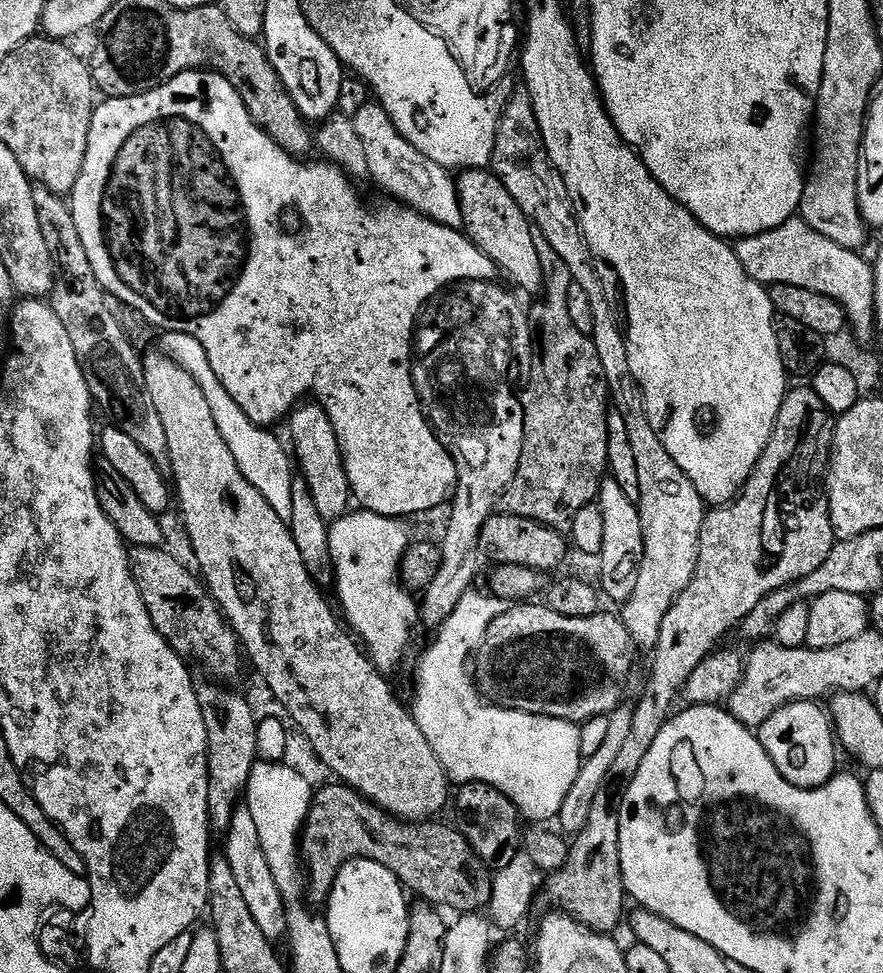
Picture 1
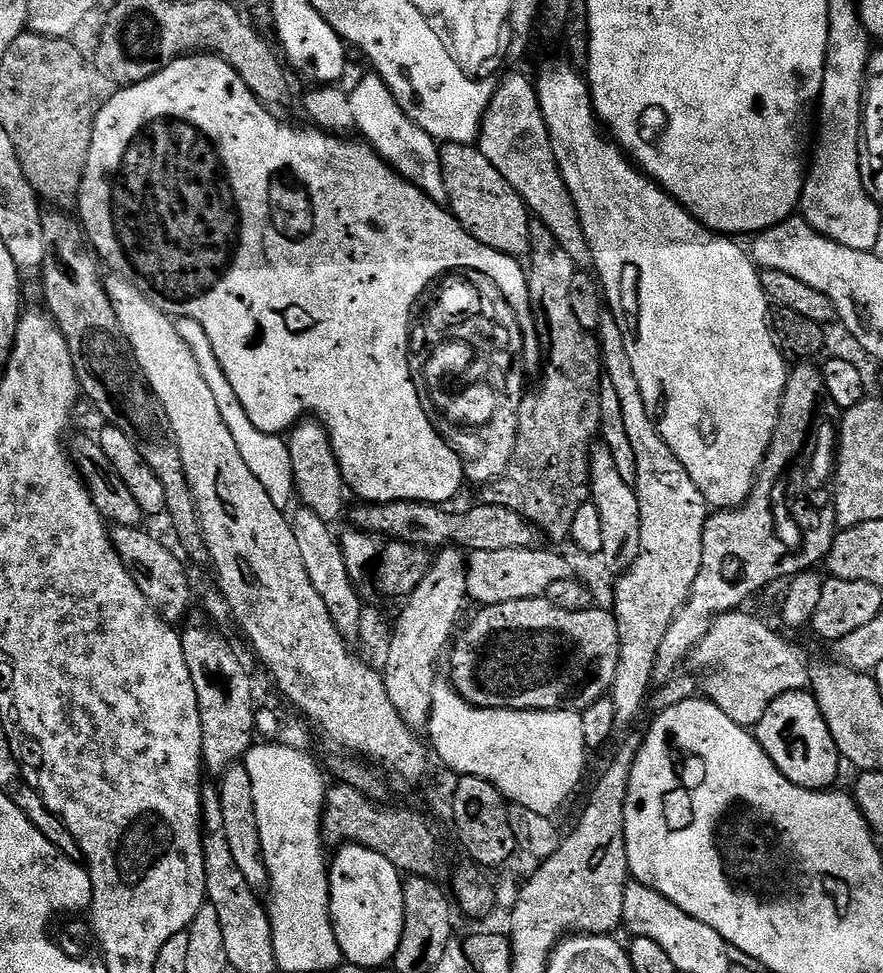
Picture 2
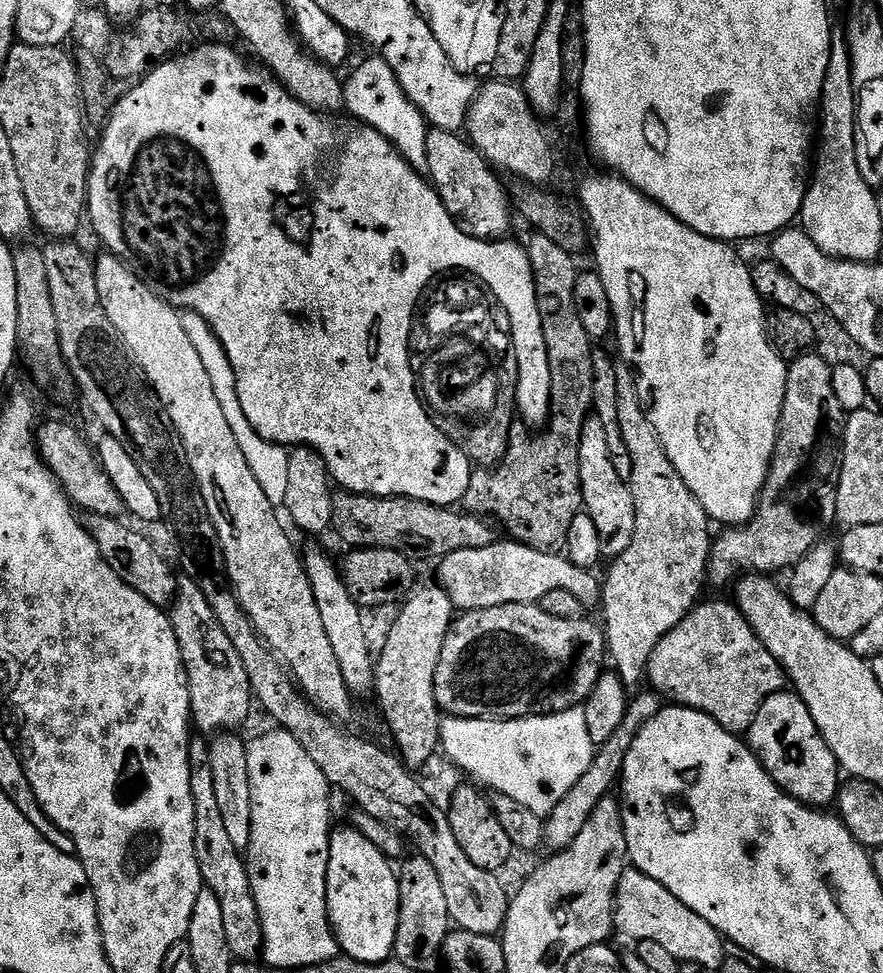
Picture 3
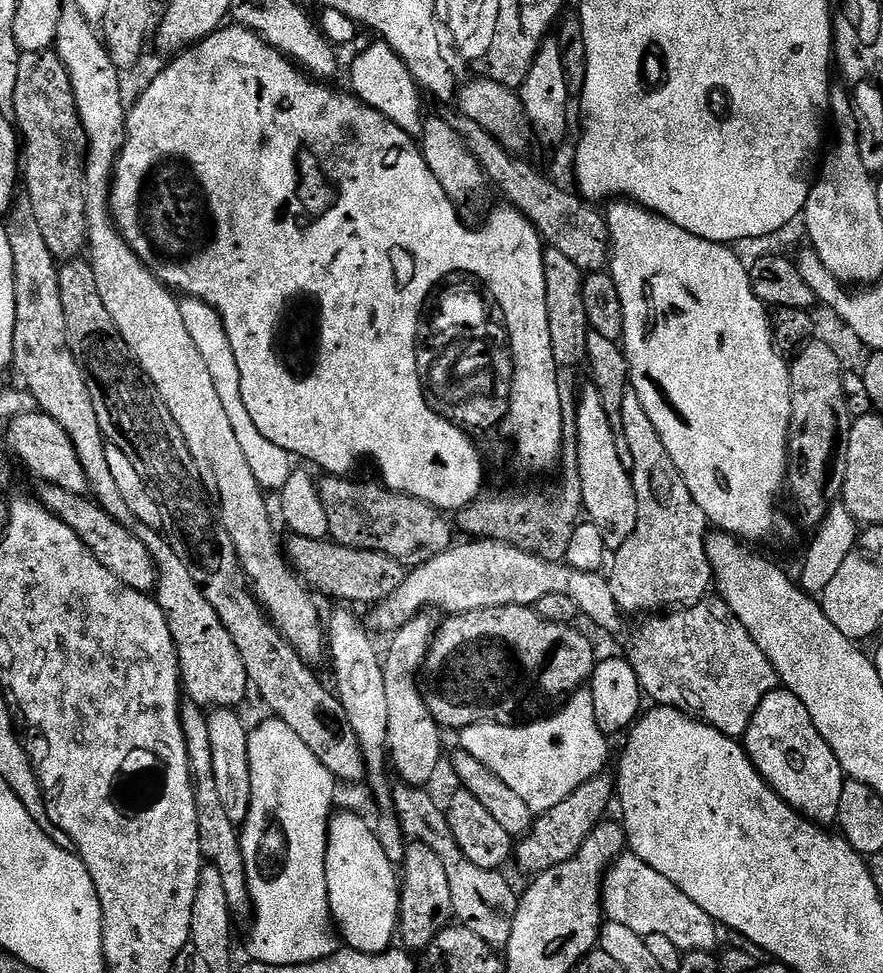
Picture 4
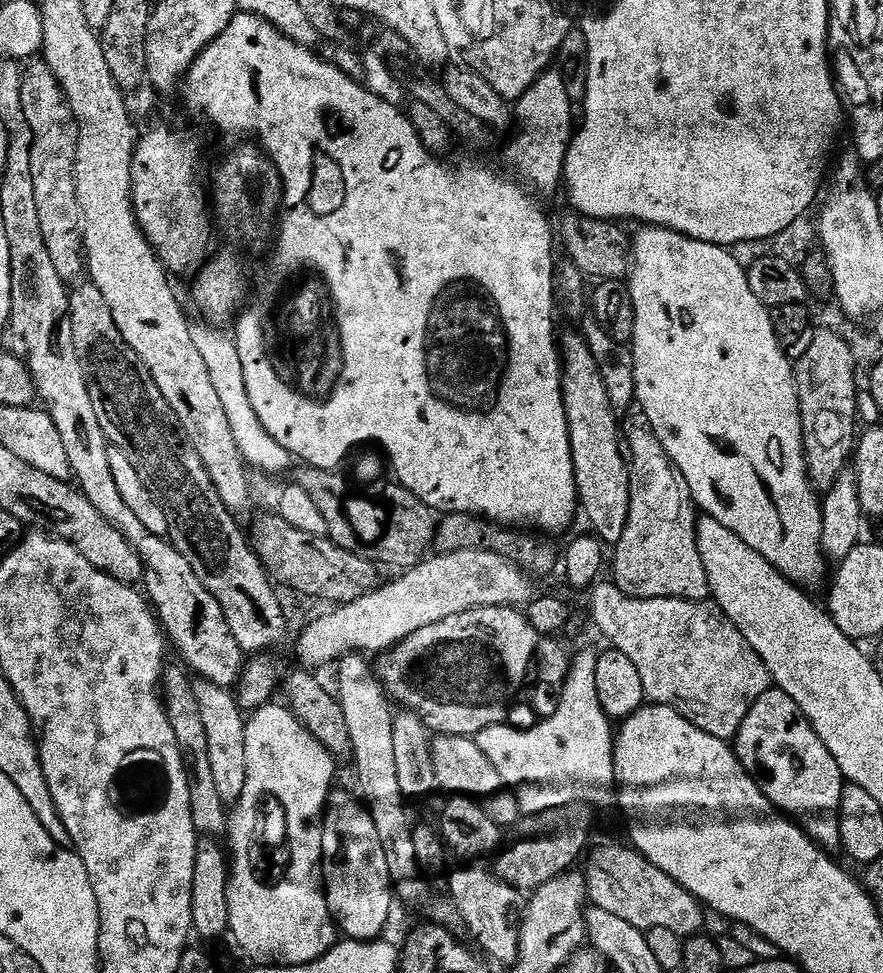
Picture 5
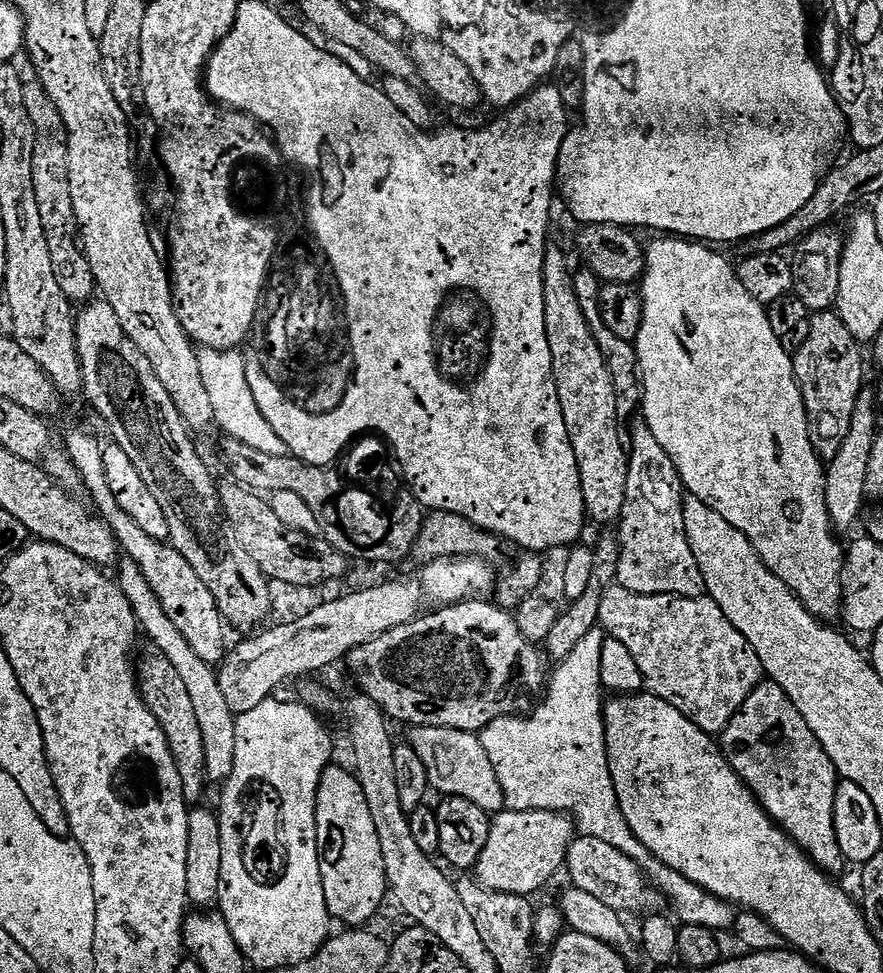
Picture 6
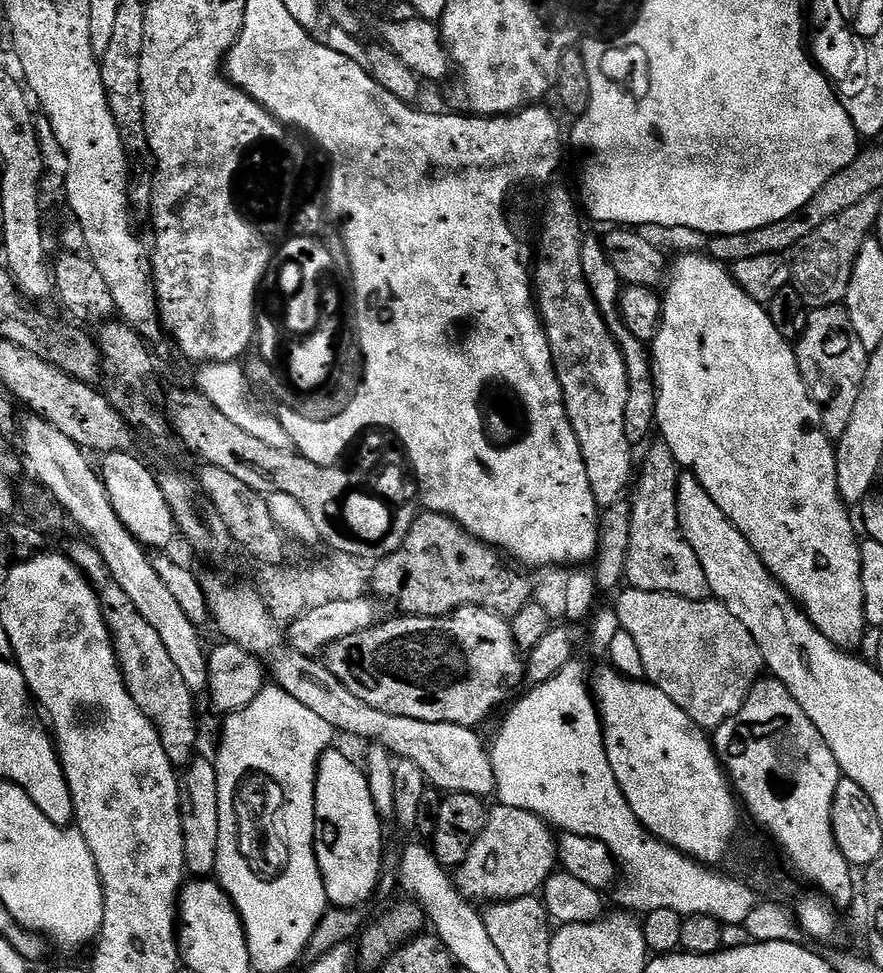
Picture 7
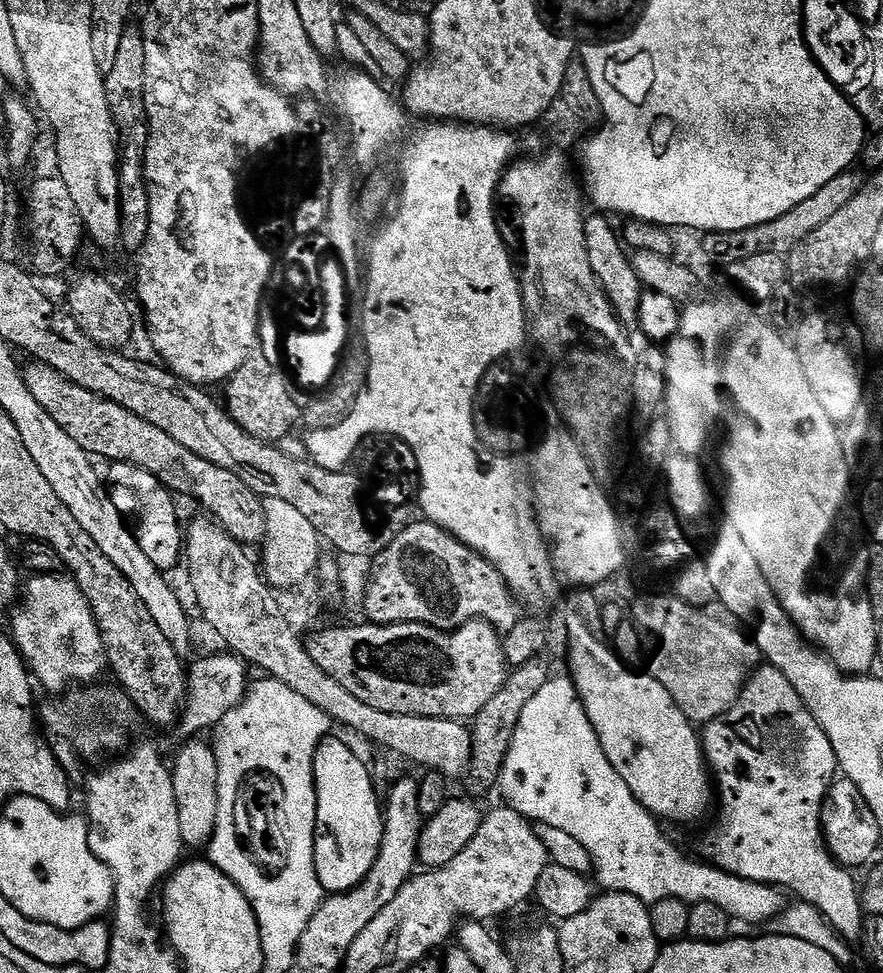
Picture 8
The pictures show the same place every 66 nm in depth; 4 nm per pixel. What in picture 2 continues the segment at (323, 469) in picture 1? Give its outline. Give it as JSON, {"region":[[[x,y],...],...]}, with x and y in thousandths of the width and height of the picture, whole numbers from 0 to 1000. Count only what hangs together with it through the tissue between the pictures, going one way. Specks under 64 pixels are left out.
{"region":[[[353,430],[345,431],[331,441],[324,455],[331,472],[333,506],[339,517],[343,521],[350,522],[360,532],[378,536],[384,532],[385,525],[390,522],[392,498],[367,437]]]}

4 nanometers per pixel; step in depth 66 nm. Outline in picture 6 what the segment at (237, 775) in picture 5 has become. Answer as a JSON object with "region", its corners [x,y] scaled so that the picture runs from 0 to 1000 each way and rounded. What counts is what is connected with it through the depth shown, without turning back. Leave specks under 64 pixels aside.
{"region":[[[140,573],[135,577],[136,592],[134,599],[138,610],[149,623],[149,629],[154,632],[157,644],[173,658],[176,667],[202,688],[202,694],[206,697],[206,702],[211,705],[220,725],[224,743],[229,749],[229,763],[233,763],[233,791],[237,803],[254,804],[258,797],[265,791],[265,771],[267,767],[267,733],[260,730],[260,721],[256,721],[256,713],[251,713],[251,705],[246,688],[241,683],[234,682],[220,670],[215,660],[207,655],[206,647],[193,637],[193,631],[179,617],[179,610],[174,608],[170,598],[166,597],[165,590],[159,585],[153,577]]]}

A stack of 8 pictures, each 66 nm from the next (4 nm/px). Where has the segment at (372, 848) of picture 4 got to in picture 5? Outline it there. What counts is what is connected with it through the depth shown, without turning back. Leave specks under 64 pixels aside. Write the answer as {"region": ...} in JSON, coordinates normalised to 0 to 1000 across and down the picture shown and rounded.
{"region":[[[377,813],[371,820],[371,829],[367,837],[367,856],[365,857],[365,908],[367,918],[371,924],[373,939],[379,946],[379,951],[386,959],[390,958],[395,967],[411,968],[413,966],[425,966],[436,961],[435,953],[439,950],[439,945],[444,941],[444,921],[446,925],[446,910],[444,899],[442,898],[442,890],[437,890],[437,878],[433,878],[433,865],[428,865],[428,853],[424,853],[424,841],[417,836],[416,829],[402,817],[398,818],[394,814]]]}

